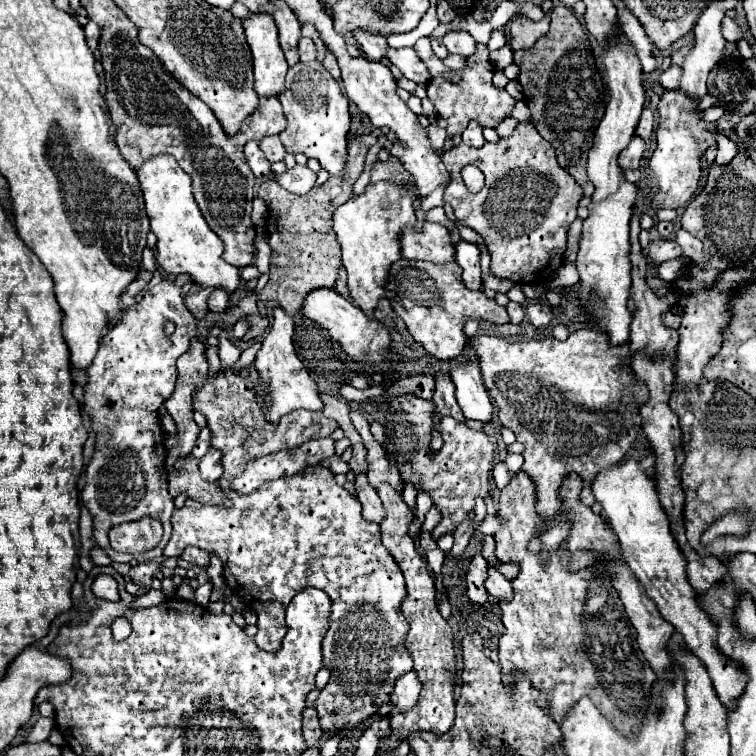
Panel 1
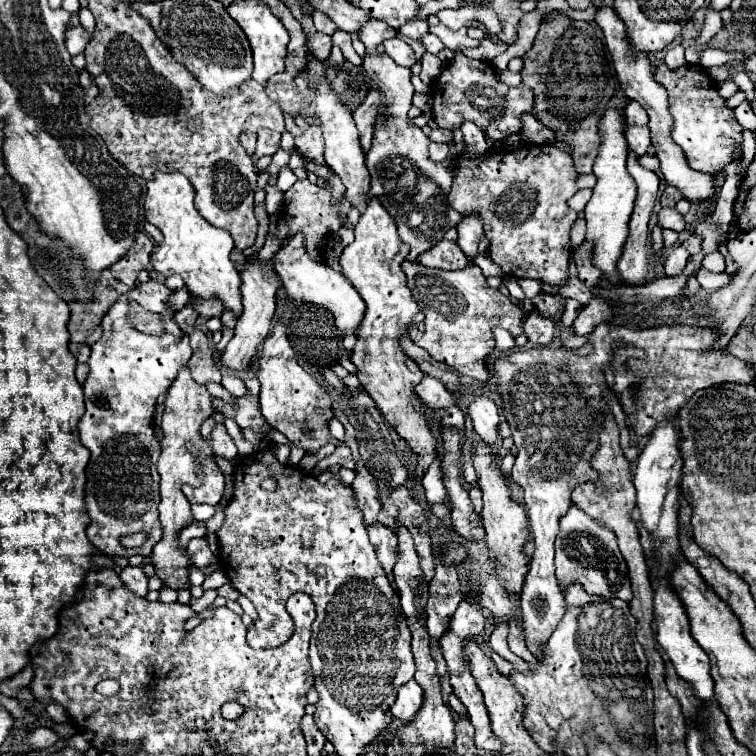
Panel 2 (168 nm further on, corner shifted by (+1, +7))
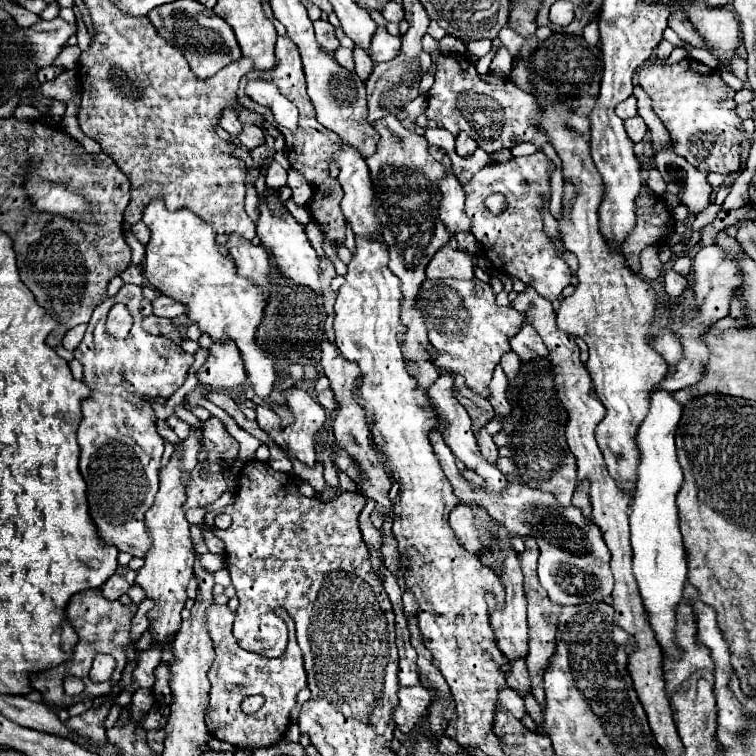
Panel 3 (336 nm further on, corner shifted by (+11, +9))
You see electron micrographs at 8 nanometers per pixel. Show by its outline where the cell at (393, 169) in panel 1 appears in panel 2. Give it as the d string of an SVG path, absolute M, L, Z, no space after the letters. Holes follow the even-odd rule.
M369 17L369 21L363 23L357 33L367 51L363 57L363 69L385 95L385 109L377 119L373 147L367 153L367 169L371 173L369 197L379 199L381 205L395 219L399 239L411 247L407 259L411 263L417 263L417 257L429 251L439 241L443 241L445 233L451 227L455 227L463 217L447 201L457 167L455 161L451 161L449 165L431 161L427 149L429 137L421 131L421 127L413 125L413 121L407 117L407 111L411 109L411 97L415 93L409 81L411 69L397 65L387 53L377 51L377 47L383 43L383 21ZM441 215L443 215L443 231L439 231L437 227Z

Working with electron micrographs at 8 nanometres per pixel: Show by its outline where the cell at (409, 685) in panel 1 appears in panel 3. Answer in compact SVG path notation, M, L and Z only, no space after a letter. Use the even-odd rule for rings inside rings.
M399 687L399 705L393 709L393 721L403 733L411 733L427 717L431 695L425 687Z

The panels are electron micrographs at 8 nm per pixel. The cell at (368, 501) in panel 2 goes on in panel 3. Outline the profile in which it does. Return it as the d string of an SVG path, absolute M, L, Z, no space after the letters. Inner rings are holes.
M367 499L365 507L363 507L361 515L359 515L359 527L361 527L363 539L365 539L365 543L367 544L370 553L370 561L373 570L379 575L381 581L383 581L383 575L381 575L381 572L379 571L381 565L380 559L382 557L381 552L379 551L379 547L381 547L381 533L373 527L373 523L371 523L371 519L369 519L369 515L371 515L371 511L373 511L375 506L376 503L373 499Z

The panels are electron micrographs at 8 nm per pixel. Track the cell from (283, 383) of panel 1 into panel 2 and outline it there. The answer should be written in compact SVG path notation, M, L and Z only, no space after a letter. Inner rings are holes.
M275 325L273 335L263 343L261 359L257 361L257 379L261 383L261 415L265 421L281 431L293 445L303 447L307 453L317 453L319 447L327 443L337 443L329 433L329 421L333 417L333 407L327 391L295 361L291 353L291 343L285 335L283 325Z

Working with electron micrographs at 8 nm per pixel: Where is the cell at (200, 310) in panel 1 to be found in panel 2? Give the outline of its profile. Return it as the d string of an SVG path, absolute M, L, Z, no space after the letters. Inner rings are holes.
M187 305L185 309L181 309L181 311L177 311L175 313L175 323L179 325L179 329L183 331L183 333L193 333L193 325L195 325L195 319L197 319L199 315L195 313L195 309L191 309L191 305Z

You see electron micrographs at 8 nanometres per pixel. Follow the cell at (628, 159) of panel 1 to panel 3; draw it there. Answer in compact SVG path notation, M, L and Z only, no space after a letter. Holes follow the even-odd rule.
M639 115L633 117L633 119L627 119L627 121L625 121L625 129L627 129L627 135L629 135L629 139L631 139L633 143L643 141L643 137L645 137L645 133L647 133L647 125L645 125L645 121L643 121Z

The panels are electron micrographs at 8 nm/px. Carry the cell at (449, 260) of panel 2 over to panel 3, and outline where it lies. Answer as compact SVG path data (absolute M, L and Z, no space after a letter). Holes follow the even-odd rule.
M445 245L429 261L427 277L429 279L445 279L445 277L473 279L473 259L465 251L451 249Z

